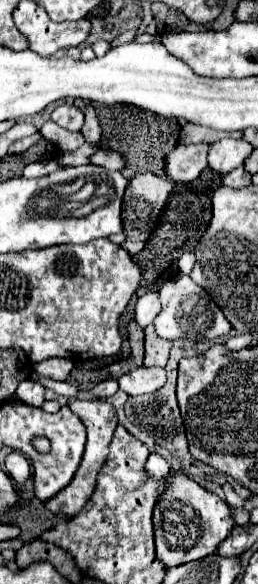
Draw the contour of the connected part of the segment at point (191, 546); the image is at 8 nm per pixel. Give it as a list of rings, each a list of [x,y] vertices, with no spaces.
[[[172,472],[170,488],[160,496],[154,508],[154,536],[156,536],[156,558],[166,566],[180,566],[192,560],[202,560],[216,552],[216,548],[230,536],[234,528],[230,508],[216,494],[208,492],[200,484]]]

